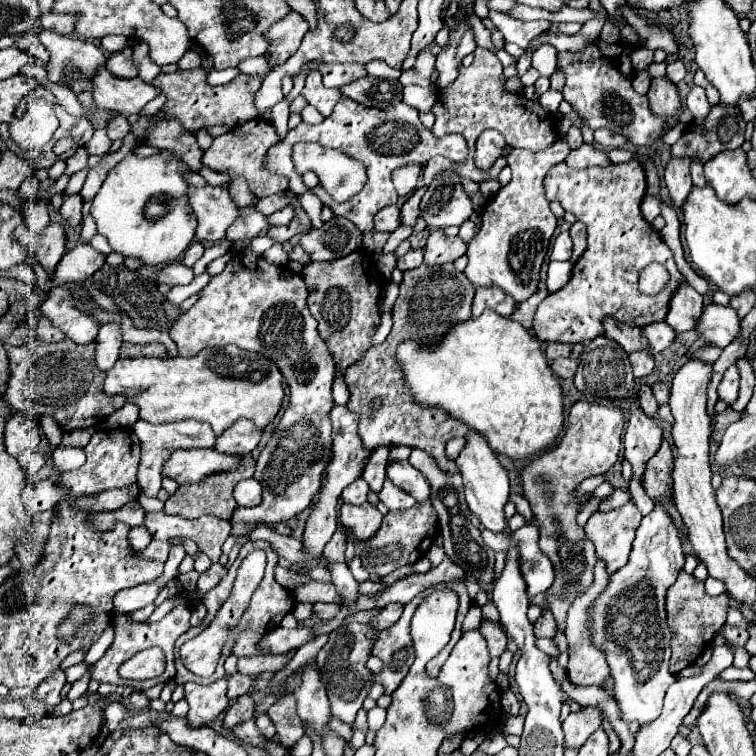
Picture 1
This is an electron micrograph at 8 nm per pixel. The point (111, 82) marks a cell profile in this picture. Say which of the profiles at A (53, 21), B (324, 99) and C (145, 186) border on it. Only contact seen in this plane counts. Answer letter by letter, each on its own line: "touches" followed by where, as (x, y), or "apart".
A: apart
B: apart
C: apart

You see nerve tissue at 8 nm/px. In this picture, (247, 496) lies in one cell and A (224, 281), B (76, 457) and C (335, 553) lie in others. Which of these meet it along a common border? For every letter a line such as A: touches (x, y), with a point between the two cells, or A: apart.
A: touches (261, 495)
B: apart
C: apart

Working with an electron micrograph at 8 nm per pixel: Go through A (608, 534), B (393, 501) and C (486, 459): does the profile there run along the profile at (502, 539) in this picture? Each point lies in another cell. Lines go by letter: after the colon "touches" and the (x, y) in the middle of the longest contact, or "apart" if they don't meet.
A: apart
B: apart
C: touches (500, 532)

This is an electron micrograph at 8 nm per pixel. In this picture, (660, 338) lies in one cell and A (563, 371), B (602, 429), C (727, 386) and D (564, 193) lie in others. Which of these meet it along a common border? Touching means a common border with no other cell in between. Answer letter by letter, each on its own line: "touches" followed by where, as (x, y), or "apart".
A: apart
B: apart
C: apart
D: touches (652, 322)

